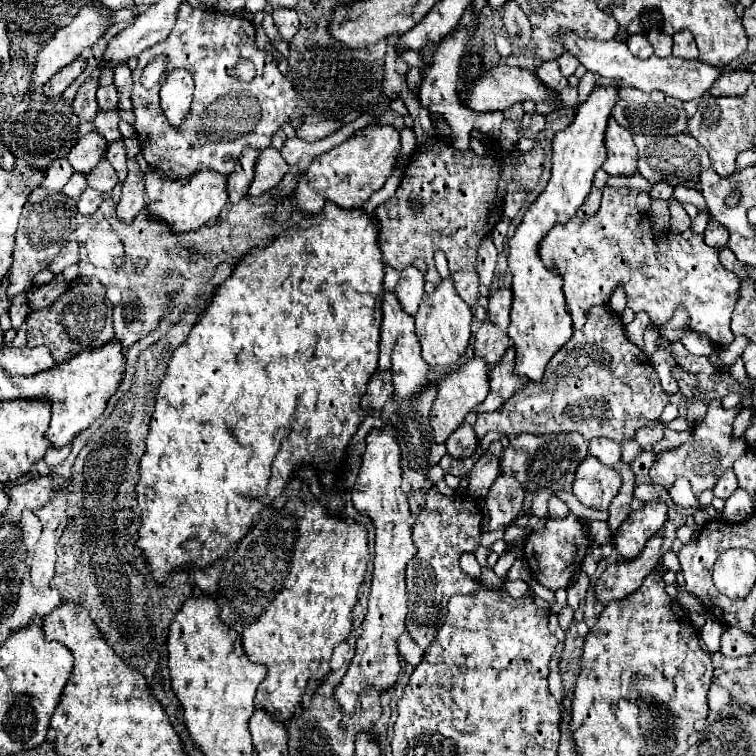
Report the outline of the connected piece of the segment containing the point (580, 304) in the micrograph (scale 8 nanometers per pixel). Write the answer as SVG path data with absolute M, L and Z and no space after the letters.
M605 185L601 207L595 217L569 219L563 225L555 225L541 243L541 259L545 263L555 263L565 279L565 299L573 317L573 327L581 329L586 321L585 313L593 305L605 305L613 289L617 285L623 285L627 291L627 305L635 313L647 311L651 323L655 323L657 327L661 327L665 321L671 319L675 307L683 305L691 315L693 331L707 335L717 347L727 347L735 339L731 331L731 313L735 303L739 301L739 289L741 289L739 277L727 271L719 263L715 263L715 269L711 269L711 257L719 257L719 251L715 247L709 247L703 241L703 235L695 235L691 231L685 231L681 235L665 233L657 243L653 243L651 223L647 215L637 211L636 197L635 189Z

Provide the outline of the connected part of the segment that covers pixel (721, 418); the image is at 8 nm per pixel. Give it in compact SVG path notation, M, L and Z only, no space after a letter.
M713 399L707 411L707 417L693 429L693 439L683 443L677 449L667 449L657 455L657 461L653 463L649 475L653 483L663 485L665 489L673 487L673 481L677 477L685 477L691 483L691 489L695 497L701 495L705 489L713 489L717 479L723 475L723 469L731 469L733 463L749 451L745 437L733 437L733 419L743 409L743 405L737 405L733 409L725 409L721 405L721 399Z

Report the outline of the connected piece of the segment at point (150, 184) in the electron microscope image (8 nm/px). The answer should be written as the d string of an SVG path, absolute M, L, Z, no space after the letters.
M149 169L145 173L145 199L147 199L147 215L151 219L163 221L173 235L181 235L187 231L195 231L203 227L207 221L219 217L219 211L227 205L227 189L225 189L225 175L213 171L199 171L193 179L177 181L177 179L163 179L161 171Z

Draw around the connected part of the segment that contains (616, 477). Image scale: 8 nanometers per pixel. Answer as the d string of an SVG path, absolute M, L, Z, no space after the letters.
M595 457L583 459L575 471L573 495L591 509L607 509L621 487L621 475Z

